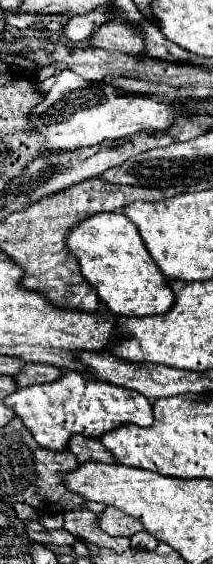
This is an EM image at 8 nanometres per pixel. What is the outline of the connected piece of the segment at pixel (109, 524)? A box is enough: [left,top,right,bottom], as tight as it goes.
[97,507,143,537]

